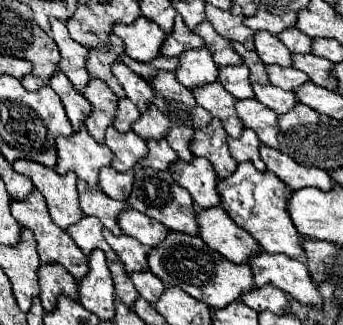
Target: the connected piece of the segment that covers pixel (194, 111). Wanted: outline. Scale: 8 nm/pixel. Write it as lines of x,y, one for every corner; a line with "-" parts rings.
154,71
152,79
148,79
148,83
154,89
152,105
156,105
170,119
172,125
186,123
188,127
198,129
198,127
206,127
206,123
210,123
212,115
194,101
192,91
182,87
176,81
174,73

